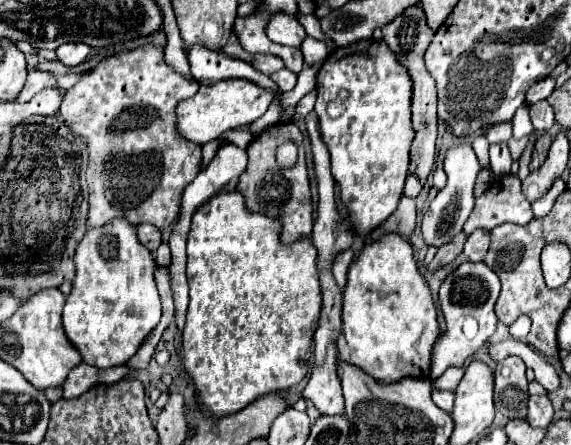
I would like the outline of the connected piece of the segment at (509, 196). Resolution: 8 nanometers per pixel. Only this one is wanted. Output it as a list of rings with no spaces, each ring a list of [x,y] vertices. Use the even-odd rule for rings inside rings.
[[[504,175],[498,177],[498,183],[492,183],[482,197],[476,199],[474,211],[464,223],[464,233],[470,235],[478,227],[492,231],[502,223],[526,225],[532,217],[530,203],[520,191],[520,179],[516,175]]]

